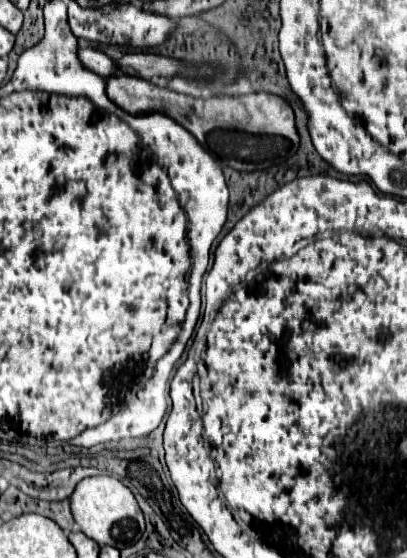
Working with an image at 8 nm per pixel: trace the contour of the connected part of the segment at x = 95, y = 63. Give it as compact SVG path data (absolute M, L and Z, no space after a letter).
M80 48L78 58L84 68L90 68L98 76L112 76L118 72L114 66L114 60L96 48Z

